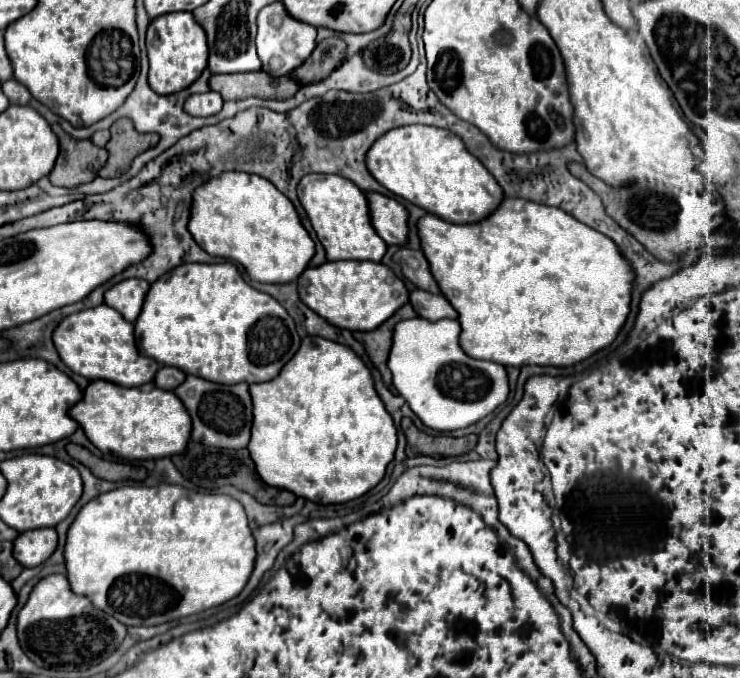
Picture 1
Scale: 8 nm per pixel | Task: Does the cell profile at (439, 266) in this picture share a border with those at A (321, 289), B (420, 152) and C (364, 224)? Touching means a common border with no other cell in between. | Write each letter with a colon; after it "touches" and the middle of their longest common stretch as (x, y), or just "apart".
A: apart
B: touches (466, 223)
C: apart

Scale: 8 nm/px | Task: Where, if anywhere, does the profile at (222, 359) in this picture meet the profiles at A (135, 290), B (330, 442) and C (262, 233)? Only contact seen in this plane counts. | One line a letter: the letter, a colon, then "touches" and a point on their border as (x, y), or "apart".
A: touches (142, 304)
B: touches (281, 368)
C: touches (231, 261)

